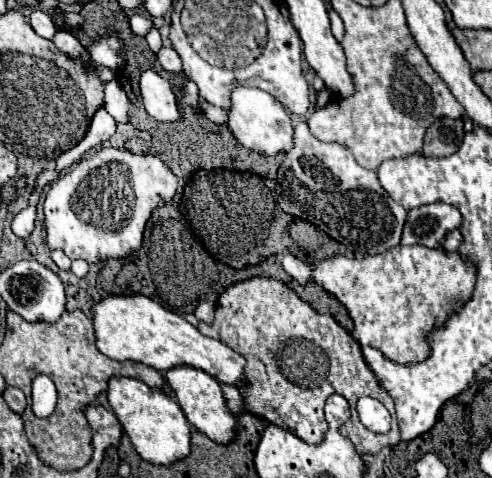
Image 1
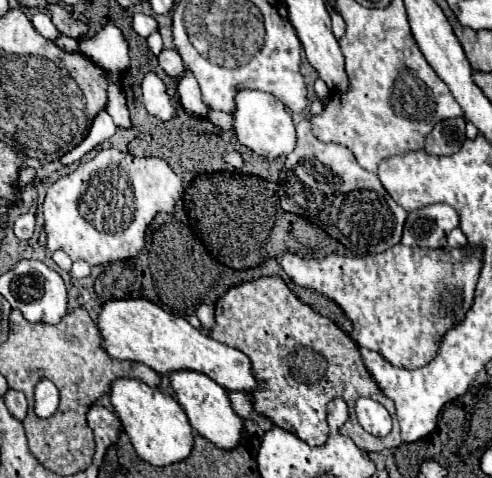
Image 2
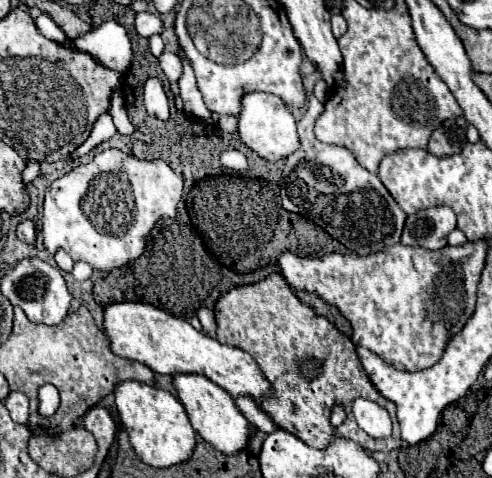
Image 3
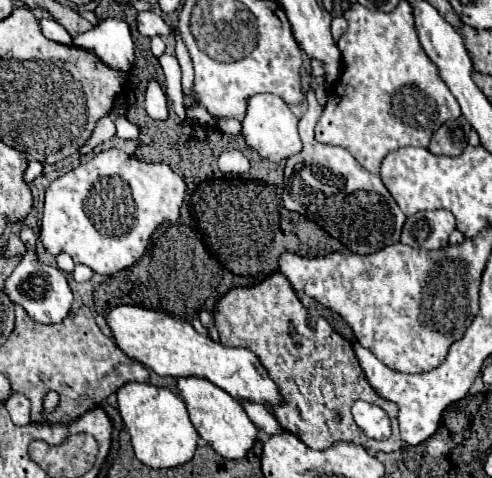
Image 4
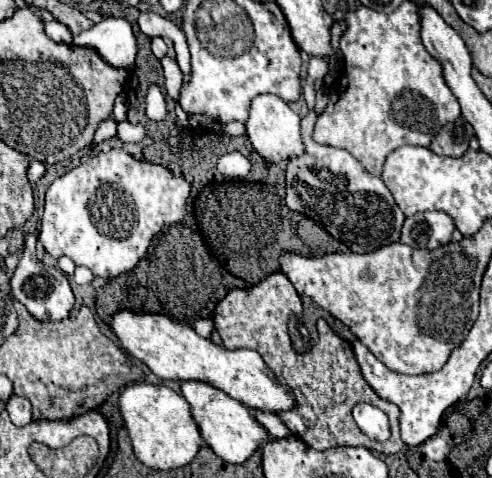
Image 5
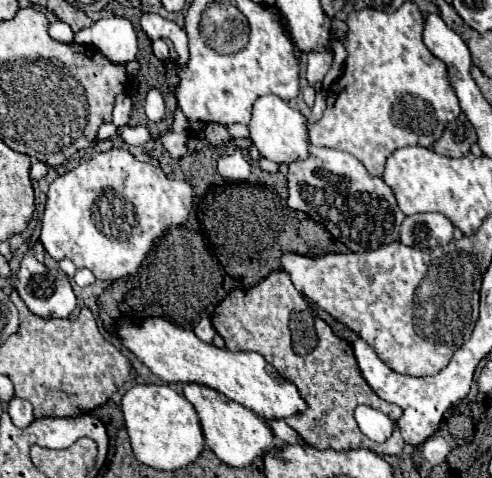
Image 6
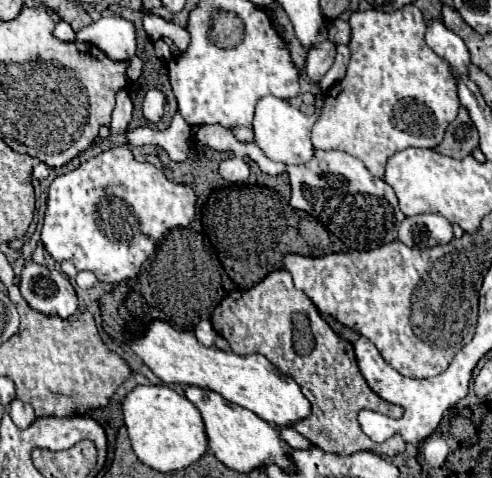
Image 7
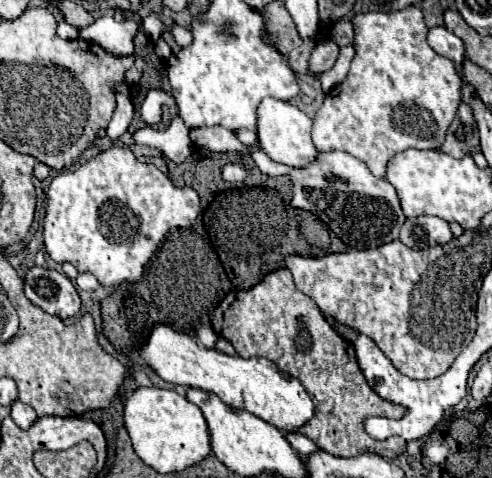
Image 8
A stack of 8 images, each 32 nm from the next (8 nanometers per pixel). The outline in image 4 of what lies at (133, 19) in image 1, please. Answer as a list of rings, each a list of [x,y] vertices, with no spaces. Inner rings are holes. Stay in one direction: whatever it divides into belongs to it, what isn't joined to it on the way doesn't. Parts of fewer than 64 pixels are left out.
[[[140,12],[138,20],[136,20],[136,26],[138,26],[138,32],[142,36],[148,36],[148,38],[154,36],[154,34],[162,36],[162,34],[170,34],[172,32],[172,28],[166,26],[166,22],[154,12]]]

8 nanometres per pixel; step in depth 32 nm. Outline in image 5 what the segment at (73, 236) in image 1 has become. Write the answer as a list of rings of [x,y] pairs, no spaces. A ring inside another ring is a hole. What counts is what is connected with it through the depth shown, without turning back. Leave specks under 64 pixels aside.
[[[118,148],[100,152],[48,186],[38,240],[52,258],[60,258],[64,254],[70,256],[76,266],[90,268],[96,276],[114,278],[130,272],[138,264],[138,260],[146,254],[152,236],[158,234],[164,224],[176,224],[184,218],[188,196],[190,184],[184,178],[174,176],[166,166],[136,160]]]

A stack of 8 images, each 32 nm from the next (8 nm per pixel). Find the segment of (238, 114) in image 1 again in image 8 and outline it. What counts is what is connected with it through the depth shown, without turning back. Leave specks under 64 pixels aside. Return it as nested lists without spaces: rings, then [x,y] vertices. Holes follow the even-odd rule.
[[[264,98],[258,106],[258,116],[256,116],[256,134],[258,134],[258,146],[274,160],[282,162],[286,166],[304,166],[310,164],[316,158],[316,148],[310,138],[310,128],[312,128],[312,118],[306,116],[302,110],[296,106],[276,100],[276,98]]]

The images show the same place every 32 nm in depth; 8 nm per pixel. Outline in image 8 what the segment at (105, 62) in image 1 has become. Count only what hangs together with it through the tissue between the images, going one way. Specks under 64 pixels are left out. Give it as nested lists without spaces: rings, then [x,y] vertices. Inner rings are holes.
[[[102,16],[88,28],[78,32],[78,40],[94,42],[102,46],[108,54],[116,58],[134,54],[134,34],[138,24],[132,20],[114,20],[112,16]]]

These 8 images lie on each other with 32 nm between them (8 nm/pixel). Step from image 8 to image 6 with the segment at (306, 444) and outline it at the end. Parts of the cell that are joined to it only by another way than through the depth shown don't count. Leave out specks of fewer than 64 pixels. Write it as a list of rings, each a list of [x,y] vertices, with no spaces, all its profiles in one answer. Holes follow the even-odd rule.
[[[262,418],[268,428],[272,430],[272,434],[276,436],[278,442],[288,442],[288,444],[304,444],[304,440],[284,422],[284,420],[272,420],[272,418]]]

